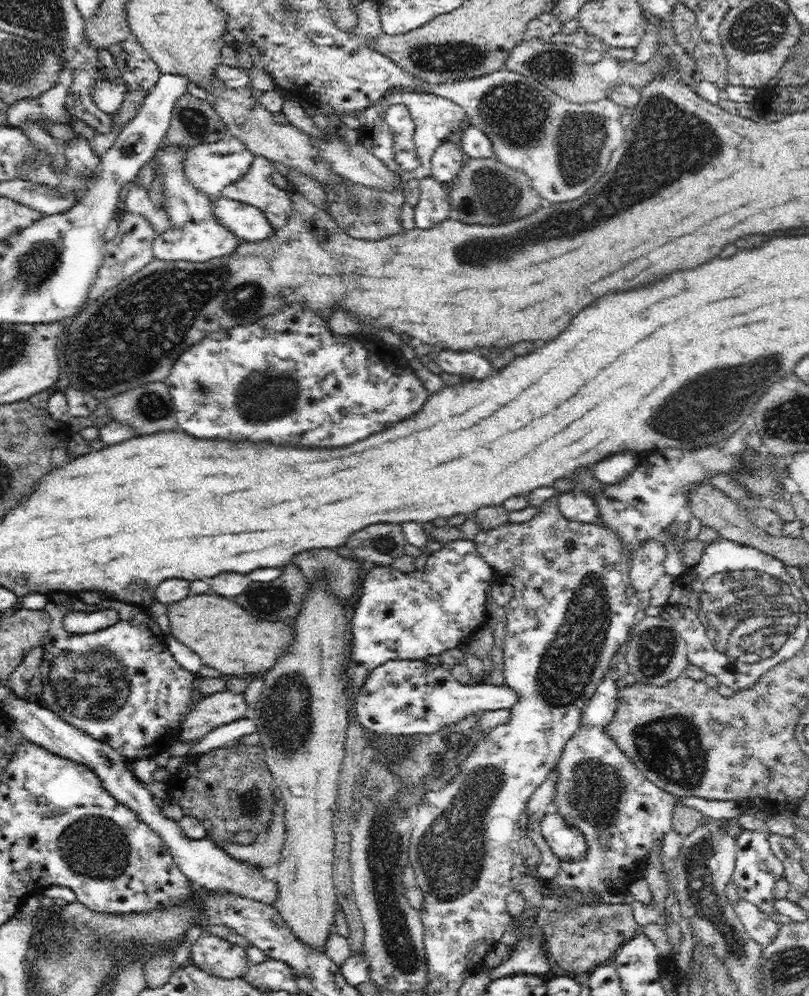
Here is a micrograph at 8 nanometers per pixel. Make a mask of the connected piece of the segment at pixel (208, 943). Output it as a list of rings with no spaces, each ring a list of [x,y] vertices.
[[[206,932],[192,944],[190,956],[208,974],[228,980],[243,977],[250,965],[244,947]]]

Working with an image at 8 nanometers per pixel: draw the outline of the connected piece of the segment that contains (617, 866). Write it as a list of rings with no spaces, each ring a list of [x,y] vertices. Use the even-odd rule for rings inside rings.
[[[614,656],[612,668],[600,681],[592,698],[587,700],[580,726],[566,742],[555,765],[558,778],[552,805],[557,810],[556,814],[562,814],[568,825],[580,829],[587,841],[588,853],[584,860],[578,862],[560,860],[561,867],[555,878],[544,882],[547,889],[556,891],[554,896],[545,897],[552,916],[570,910],[576,904],[600,904],[603,900],[599,898],[604,891],[625,892],[629,884],[644,878],[646,857],[672,829],[673,815],[679,801],[716,821],[728,822],[744,814],[736,801],[678,798],[665,792],[649,782],[631,759],[618,748],[616,741],[606,733],[606,726],[616,712],[616,659]],[[572,889],[578,889],[582,896],[569,896],[568,892]]]

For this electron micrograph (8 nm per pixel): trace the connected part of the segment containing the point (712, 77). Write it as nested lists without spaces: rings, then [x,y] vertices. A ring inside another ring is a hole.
[[[700,38],[691,56],[703,78],[715,82],[724,95],[724,89],[728,84],[728,65],[722,46],[713,42],[706,42]]]

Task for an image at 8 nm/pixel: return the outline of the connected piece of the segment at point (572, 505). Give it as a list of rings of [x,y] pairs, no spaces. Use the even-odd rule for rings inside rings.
[[[565,492],[557,496],[557,503],[560,512],[568,520],[576,520],[582,523],[594,523],[599,517],[599,508],[595,500],[582,493]]]

